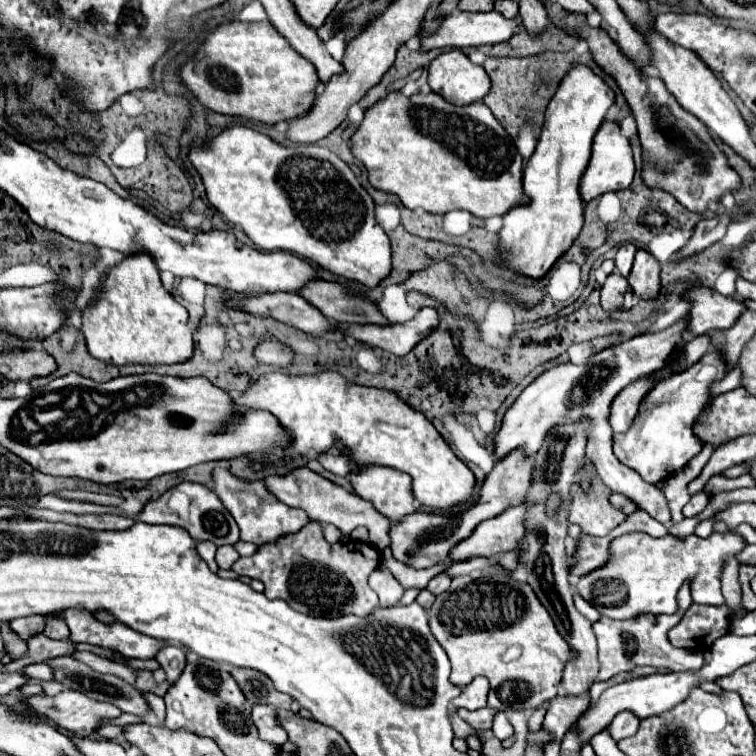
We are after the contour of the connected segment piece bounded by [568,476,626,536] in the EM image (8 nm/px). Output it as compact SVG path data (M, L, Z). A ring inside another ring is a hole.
M594 476L590 492L580 492L580 488L572 490L572 502L568 508L568 520L582 526L582 534L606 536L618 524L626 520L626 514L616 512L608 504L610 490L604 488L602 480Z

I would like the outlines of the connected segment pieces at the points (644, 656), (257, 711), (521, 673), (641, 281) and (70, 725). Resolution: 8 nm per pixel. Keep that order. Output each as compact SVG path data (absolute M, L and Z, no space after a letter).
M684 584L678 592L678 614L640 614L630 620L612 620L600 616L598 622L592 624L592 630L598 640L598 660L600 660L600 674L598 680L608 680L620 672L630 672L638 666L656 666L656 668L670 668L676 672L682 670L698 670L704 664L702 652L692 650L678 650L668 640L668 630L680 622L680 616L685 614L691 606L690 588Z
M256 704L252 708L252 722L256 724L258 728L258 736L266 742L272 742L276 746L282 746L288 736L284 732L284 728L278 724L276 720L276 710L272 710L272 706L262 706L262 704Z
M504 574L498 576L454 576L452 586L436 596L430 612L430 628L440 646L446 650L452 662L450 680L458 686L470 684L476 674L484 674L490 680L488 706L494 710L534 710L546 700L556 698L562 672L570 660L576 658L576 650L558 634L548 610L536 598L526 582L518 582Z
M638 250L628 284L640 298L654 298L660 290L660 262L646 250Z
M64 690L56 696L28 696L24 706L38 714L46 716L48 720L56 722L60 728L76 734L76 736L90 736L102 718L116 718L120 716L120 708L104 702L96 702L82 692Z

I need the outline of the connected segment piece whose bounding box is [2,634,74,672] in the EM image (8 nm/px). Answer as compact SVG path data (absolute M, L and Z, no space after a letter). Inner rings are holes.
M34 634L28 638L28 648L30 648L30 654L24 658L24 660L16 660L16 662L10 662L6 664L2 670L4 672L18 672L22 666L26 664L32 664L32 662L44 662L52 656L66 656L74 650L74 646L70 642L64 642L64 640L52 640L44 634Z

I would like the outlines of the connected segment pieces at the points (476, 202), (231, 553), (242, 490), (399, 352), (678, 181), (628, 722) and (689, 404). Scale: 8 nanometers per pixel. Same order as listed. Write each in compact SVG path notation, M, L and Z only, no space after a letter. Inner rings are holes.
M394 90L364 112L364 118L350 142L350 152L366 166L370 184L378 190L396 194L410 210L422 208L430 214L446 214L460 208L478 218L490 218L506 214L512 206L524 204L526 200L522 192L522 156L518 154L510 134L504 132L502 124L482 102L456 106L436 92L416 92L408 98L400 90Z
M220 546L218 552L216 552L216 562L218 562L218 566L224 568L224 570L228 570L238 558L240 558L240 554L238 554L232 546Z
M214 468L212 482L214 482L216 496L222 500L222 504L228 508L228 512L234 516L234 520L240 528L240 540L244 540L244 542L262 544L268 540L276 540L276 536L282 536L284 532L298 532L304 524L310 522L306 512L302 512L298 508L290 508L286 504L280 504L264 488L262 480L242 480L224 468Z
M422 308L418 316L404 324L392 326L360 326L360 324L342 324L340 330L344 336L352 336L368 346L382 348L394 356L406 356L420 340L428 338L438 328L440 316L434 308Z
M560 12L552 16L552 22L560 28L566 28L572 34L588 40L590 52L594 60L614 76L620 90L624 92L636 122L638 122L638 136L642 142L642 180L650 188L660 188L672 194L686 210L704 214L712 204L718 204L726 192L736 192L742 186L742 180L736 170L730 168L726 154L722 152L720 144L716 144L708 130L702 128L700 120L680 108L676 98L666 90L660 78L648 76L646 72L638 70L630 60L620 56L620 50L610 40L610 36L602 28L590 28L582 14ZM696 124L696 132L688 126Z
M624 710L620 712L612 724L610 724L610 734L614 740L622 740L626 736L632 736L636 730L638 730L638 724L640 724L640 718L634 716L634 712L630 710Z
M712 350L688 370L670 376L664 384L656 384L656 388L640 404L632 428L624 436L614 436L614 456L650 484L666 480L674 472L682 470L702 450L700 440L692 432L692 422L710 398L712 384L722 380L726 374L728 364L724 362L724 354L720 350Z

